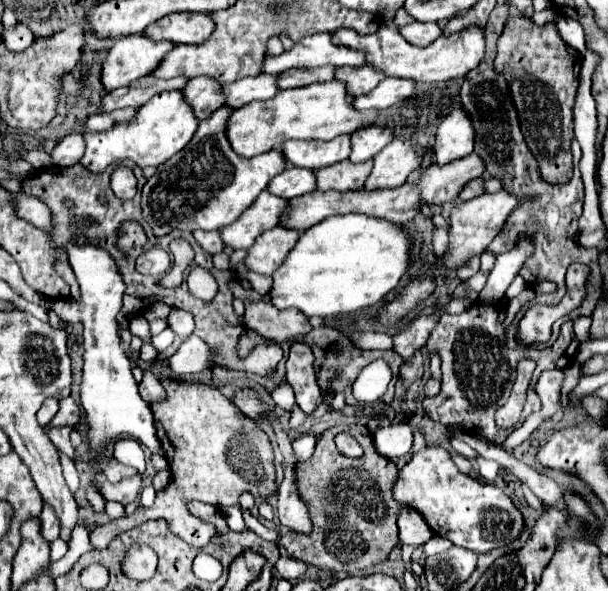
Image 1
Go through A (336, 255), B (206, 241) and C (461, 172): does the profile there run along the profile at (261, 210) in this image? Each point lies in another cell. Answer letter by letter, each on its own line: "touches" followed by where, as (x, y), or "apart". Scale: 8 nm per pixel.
A: apart
B: touches (222, 238)
C: touches (283, 212)

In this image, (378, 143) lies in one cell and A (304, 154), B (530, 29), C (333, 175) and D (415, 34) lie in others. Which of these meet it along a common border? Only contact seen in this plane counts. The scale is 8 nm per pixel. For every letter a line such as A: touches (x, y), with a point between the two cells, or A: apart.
A: touches (351, 146)
B: apart
C: touches (359, 162)
D: apart

